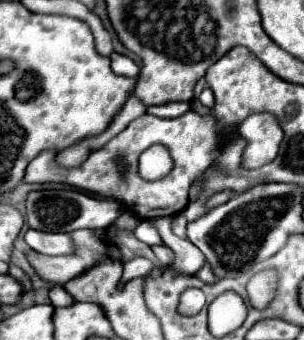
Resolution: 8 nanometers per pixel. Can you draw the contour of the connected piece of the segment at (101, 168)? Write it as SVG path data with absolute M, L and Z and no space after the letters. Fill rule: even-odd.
M191 110L177 119L159 119L151 115L137 117L131 121L119 135L115 135L105 147L99 151L93 151L79 167L61 167L57 165L57 151L41 151L37 155L25 173L25 183L67 183L75 185L83 191L97 193L99 197L109 197L115 201L125 203L127 207L135 209L135 213L141 219L153 219L153 217L171 217L187 205L187 191L195 179L199 179L203 172L213 163L219 149L221 149L221 135L217 133L216 118L214 122L209 118L199 115ZM161 143L169 147L171 157L175 159L175 169L159 181L145 181L137 173L137 161L139 155L155 145ZM117 157L125 157L127 161L127 173L119 173L119 167L115 163Z

